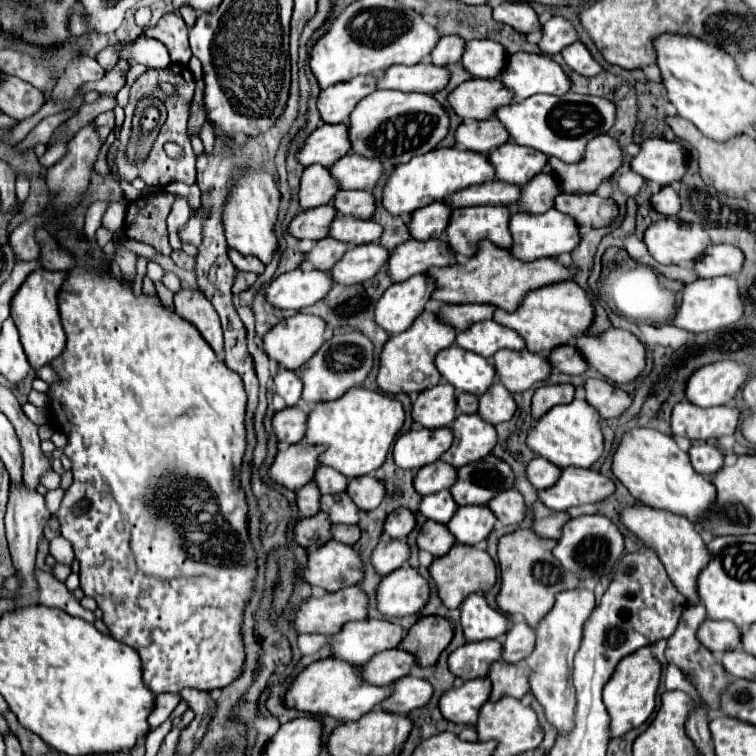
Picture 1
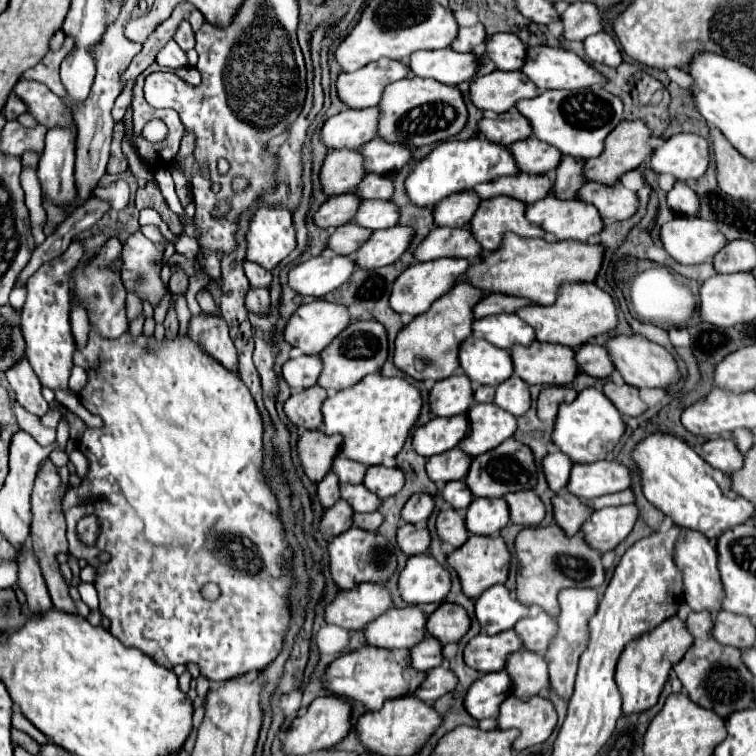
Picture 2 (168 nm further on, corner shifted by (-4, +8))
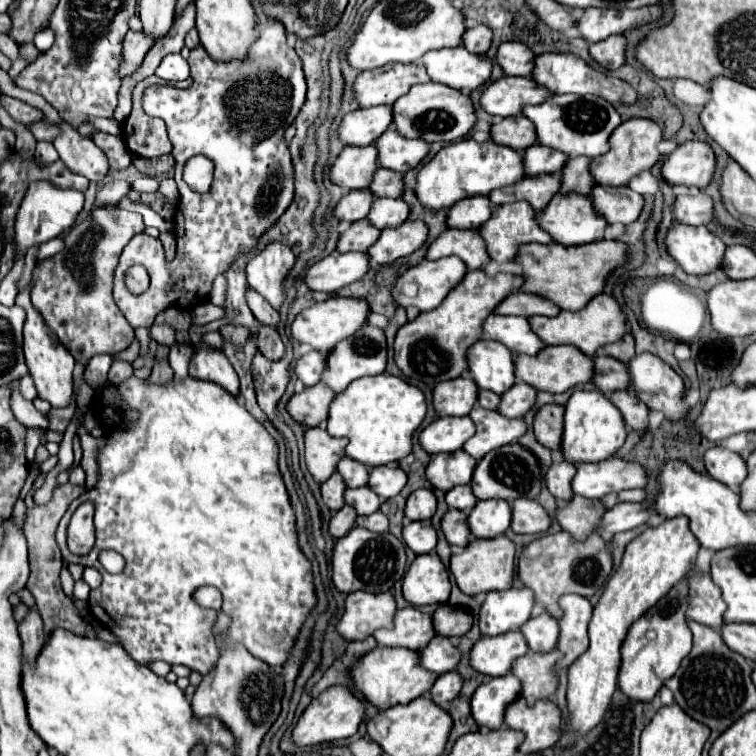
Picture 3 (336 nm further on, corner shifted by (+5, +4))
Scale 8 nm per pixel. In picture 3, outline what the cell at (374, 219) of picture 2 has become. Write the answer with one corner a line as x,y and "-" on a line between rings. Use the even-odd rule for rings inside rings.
376,199
368,213
368,221
378,229
386,229
402,225
408,215
410,207
404,199

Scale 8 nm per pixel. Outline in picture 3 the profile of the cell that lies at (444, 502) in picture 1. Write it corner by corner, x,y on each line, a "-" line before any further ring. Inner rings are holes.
458,485
446,493
446,503
450,509
460,509
460,511
468,513
476,505
476,501
478,499
472,495
470,485

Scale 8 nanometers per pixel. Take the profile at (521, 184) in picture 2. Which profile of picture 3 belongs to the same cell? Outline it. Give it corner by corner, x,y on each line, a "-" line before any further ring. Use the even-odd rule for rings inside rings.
528,175
522,181
490,193
492,205
528,201
534,211
542,211
546,203
560,191
560,175

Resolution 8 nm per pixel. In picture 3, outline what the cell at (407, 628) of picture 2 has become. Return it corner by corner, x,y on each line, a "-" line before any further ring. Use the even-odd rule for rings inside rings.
406,607
406,609
396,611
394,627
378,629
374,633
378,645
408,647
414,651
422,651
434,635
436,635
436,631
434,631
432,617
424,615
416,607

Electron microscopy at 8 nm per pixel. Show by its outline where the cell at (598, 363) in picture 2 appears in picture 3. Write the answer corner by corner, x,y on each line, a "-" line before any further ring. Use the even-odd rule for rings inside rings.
594,357
596,375
594,385
602,393
610,391
630,391
630,375
628,365
614,359
614,357

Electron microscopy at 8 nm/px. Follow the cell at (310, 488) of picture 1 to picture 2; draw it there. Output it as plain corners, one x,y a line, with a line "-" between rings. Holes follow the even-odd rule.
327,473
323,477
323,481
317,483
317,499
319,499
319,503
325,509
331,507
339,499
339,481
337,481
337,475

